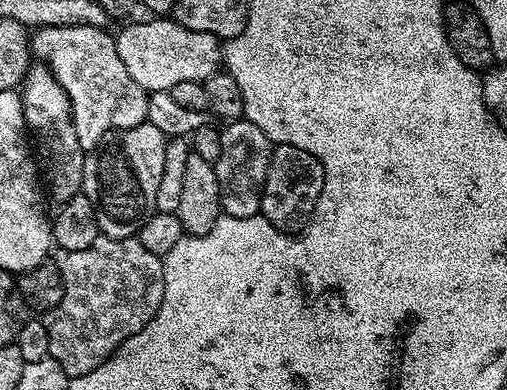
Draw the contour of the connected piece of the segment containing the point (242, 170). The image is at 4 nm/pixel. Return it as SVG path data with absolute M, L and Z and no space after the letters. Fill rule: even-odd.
M244 120L230 121L221 130L219 160L213 163L219 176L219 196L222 211L230 218L255 218L261 213L261 193L267 180L269 158L274 143L255 124ZM227 127L227 128L226 128Z

